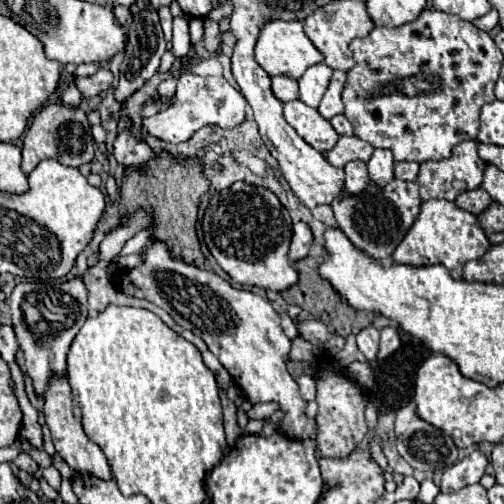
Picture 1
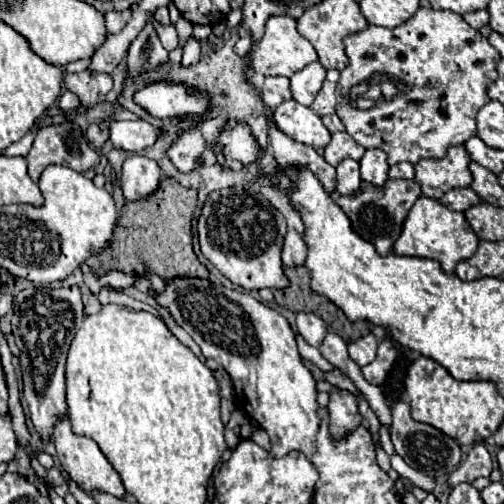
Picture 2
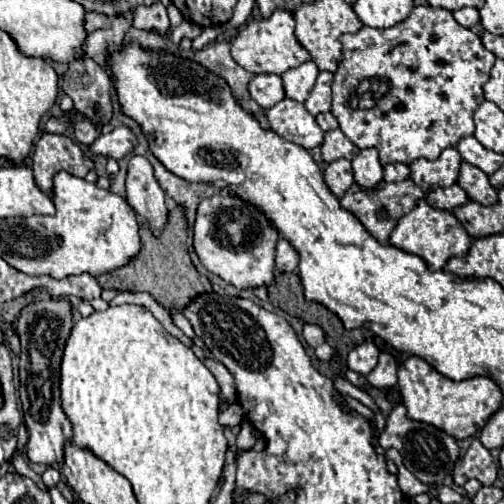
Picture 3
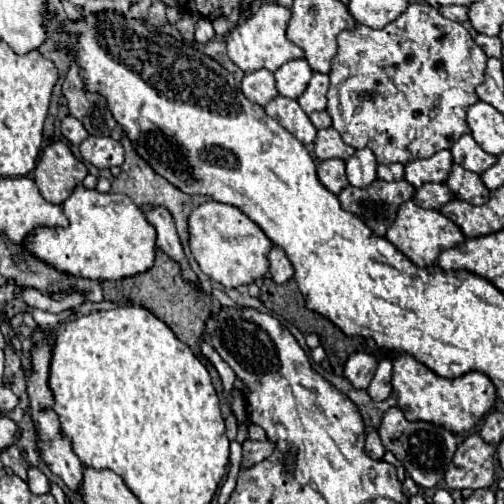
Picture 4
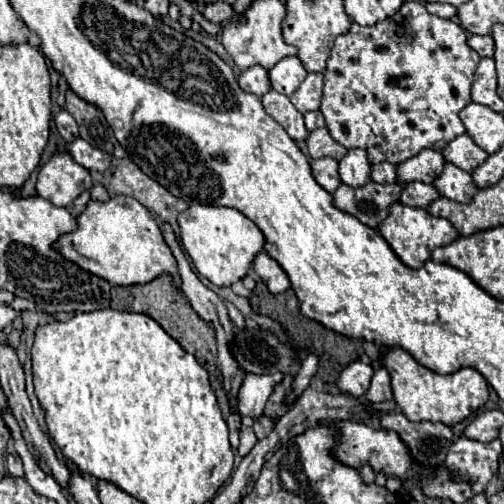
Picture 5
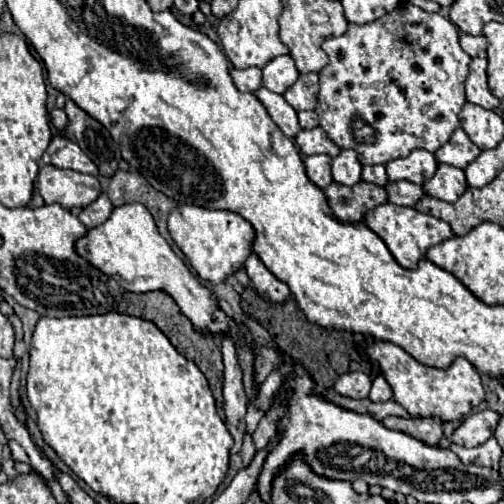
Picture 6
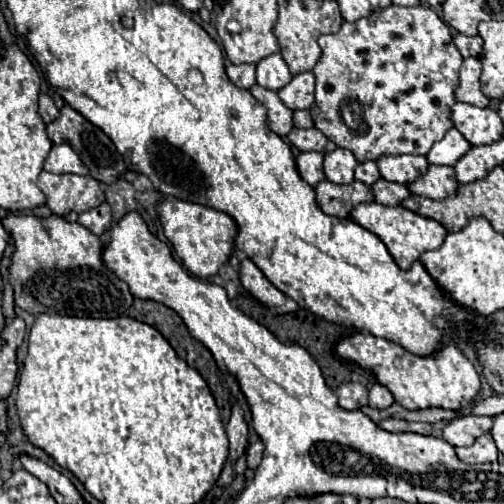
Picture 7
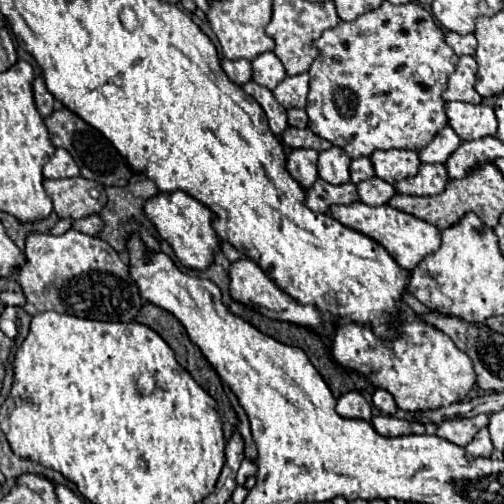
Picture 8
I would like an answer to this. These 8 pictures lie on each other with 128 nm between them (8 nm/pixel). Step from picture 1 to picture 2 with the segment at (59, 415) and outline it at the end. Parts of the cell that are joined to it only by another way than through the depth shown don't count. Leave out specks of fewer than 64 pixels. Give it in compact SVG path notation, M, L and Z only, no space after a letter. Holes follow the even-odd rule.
M64 416L56 428L54 428L54 444L56 444L56 452L58 452L58 462L62 466L62 470L84 490L84 492L106 492L112 494L120 500L126 500L126 488L122 484L122 478L118 476L118 472L112 468L112 464L106 460L106 456L100 452L98 444L86 436L74 436L74 432L70 430L70 422Z

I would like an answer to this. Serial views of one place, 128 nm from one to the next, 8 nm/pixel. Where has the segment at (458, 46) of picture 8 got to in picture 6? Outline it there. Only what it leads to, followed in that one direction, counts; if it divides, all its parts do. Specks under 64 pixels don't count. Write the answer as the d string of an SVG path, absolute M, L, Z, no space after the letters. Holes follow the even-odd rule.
M460 34L460 46L462 50L476 58L476 56L482 56L486 52L486 46L488 46L488 40L484 36L470 36L470 34Z

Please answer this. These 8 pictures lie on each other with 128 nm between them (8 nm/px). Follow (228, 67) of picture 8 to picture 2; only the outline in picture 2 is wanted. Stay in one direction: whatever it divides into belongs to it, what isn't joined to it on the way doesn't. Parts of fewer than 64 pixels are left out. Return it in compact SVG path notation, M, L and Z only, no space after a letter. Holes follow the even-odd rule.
M264 78L264 84L262 84L262 102L270 108L276 108L278 104L282 104L284 100L290 100L292 94L290 94L290 82L288 78Z

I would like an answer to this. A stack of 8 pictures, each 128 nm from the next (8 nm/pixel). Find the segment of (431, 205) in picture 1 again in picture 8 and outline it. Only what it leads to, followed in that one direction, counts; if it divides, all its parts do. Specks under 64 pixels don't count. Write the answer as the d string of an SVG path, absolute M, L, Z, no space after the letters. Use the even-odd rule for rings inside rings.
M352 202L352 204L342 204L342 206L332 206L330 216L334 220L338 220L340 224L344 224L344 226L372 238L380 246L384 246L386 252L396 260L396 264L406 272L412 272L426 254L432 254L440 248L440 230L436 226L432 226L412 214L386 206L386 204L384 206L366 206L362 202Z

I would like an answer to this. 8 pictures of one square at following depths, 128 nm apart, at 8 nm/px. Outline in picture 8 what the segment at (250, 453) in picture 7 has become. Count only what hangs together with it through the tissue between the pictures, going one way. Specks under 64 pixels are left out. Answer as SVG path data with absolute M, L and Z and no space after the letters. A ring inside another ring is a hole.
M244 460L242 464L240 464L240 470L238 470L238 476L236 476L236 482L238 482L238 486L244 486L244 482L246 482L246 478L248 476L252 476L256 472L256 466L250 462L250 460Z

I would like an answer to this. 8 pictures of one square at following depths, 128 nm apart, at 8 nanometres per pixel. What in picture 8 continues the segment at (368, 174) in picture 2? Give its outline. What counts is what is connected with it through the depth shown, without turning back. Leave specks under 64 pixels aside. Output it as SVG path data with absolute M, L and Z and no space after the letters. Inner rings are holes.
M332 146L318 154L318 176L330 184L350 182L348 166L350 166L348 154L338 146Z

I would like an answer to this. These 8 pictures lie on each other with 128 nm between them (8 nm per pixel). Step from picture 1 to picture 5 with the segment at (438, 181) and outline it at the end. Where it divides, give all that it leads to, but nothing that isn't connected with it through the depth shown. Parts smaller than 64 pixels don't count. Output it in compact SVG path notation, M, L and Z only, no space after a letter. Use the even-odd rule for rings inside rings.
M424 148L410 160L404 160L398 164L396 174L400 184L408 184L414 180L420 180L424 184L432 184L444 168L444 156L436 150Z

